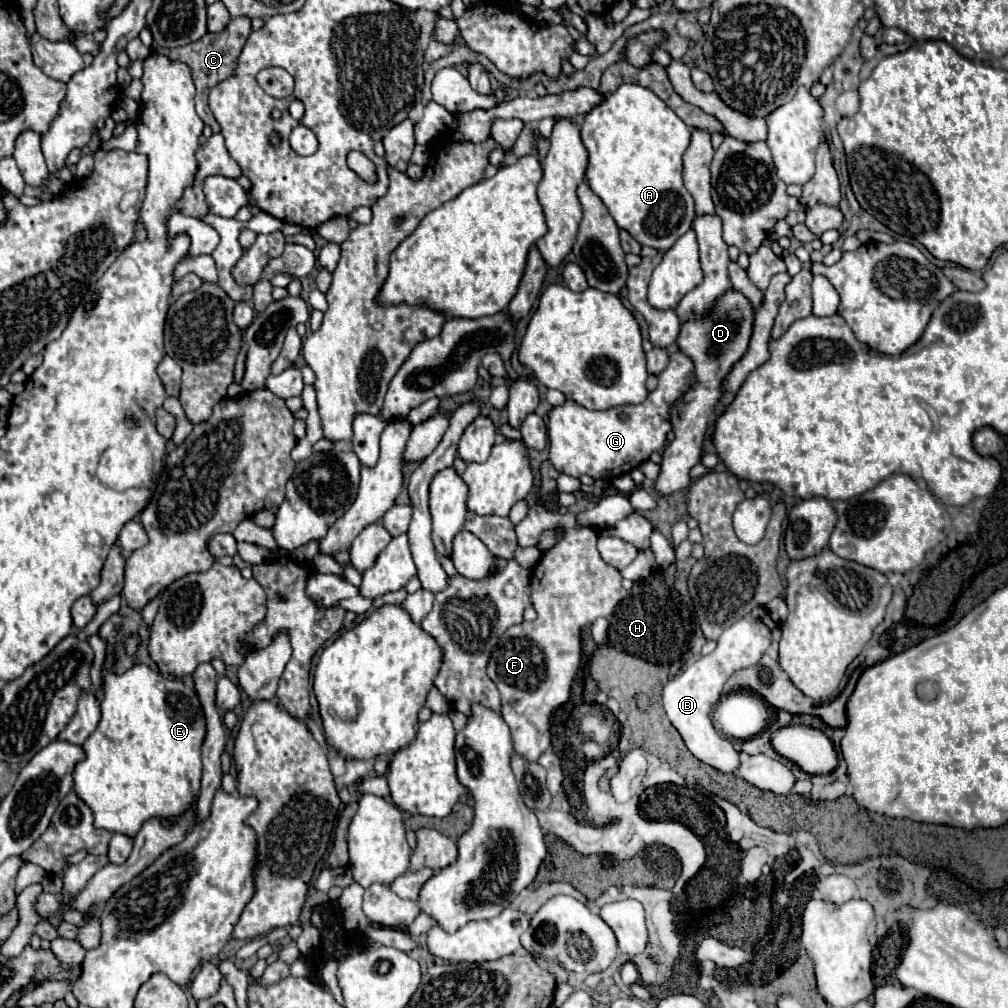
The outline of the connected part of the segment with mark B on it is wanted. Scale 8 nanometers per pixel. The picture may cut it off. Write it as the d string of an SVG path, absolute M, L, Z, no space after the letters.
M755 607L749 615L741 617L739 621L735 621L729 629L725 629L721 633L721 637L717 639L719 645L715 647L715 651L701 657L695 665L691 665L683 673L677 673L663 687L665 713L667 713L669 721L673 723L673 727L683 737L687 749L699 761L703 761L723 773L735 773L735 767L739 767L739 753L733 749L733 743L727 737L719 735L717 729L713 727L711 709L719 701L719 697L723 693L723 685L735 671L747 669L761 661L761 657L765 655L769 645L775 641L773 639L775 629L777 629L777 625L769 619L769 613L761 607Z

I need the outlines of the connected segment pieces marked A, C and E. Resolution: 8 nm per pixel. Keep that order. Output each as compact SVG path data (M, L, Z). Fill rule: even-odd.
M621 85L585 115L581 139L589 151L585 179L605 203L615 223L647 247L667 251L691 229L693 197L683 185L681 157L691 143L691 129L653 91Z
M233 17L229 21L229 25L219 31L219 33L207 33L203 39L189 43L185 47L175 47L175 49L165 49L165 47L151 47L151 55L165 55L169 61L183 61L191 67L193 71L193 81L197 87L197 95L195 95L195 103L197 103L197 113L203 119L205 125L209 125L215 133L219 133L219 125L207 105L207 95L211 91L211 87L215 87L217 83L229 79L235 73L235 65L237 65L237 55L241 53L247 37L251 33L251 19L249 17Z
M133 665L121 675L113 671L101 671L101 675L105 689L105 699L101 701L101 721L97 731L93 731L83 743L87 757L75 767L75 793L91 807L97 829L135 837L147 819L177 817L193 805L201 781L205 717L195 689L187 687L179 679L163 677L147 665Z

